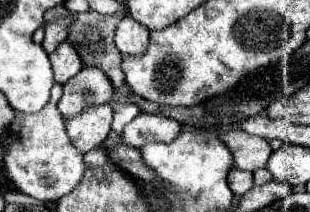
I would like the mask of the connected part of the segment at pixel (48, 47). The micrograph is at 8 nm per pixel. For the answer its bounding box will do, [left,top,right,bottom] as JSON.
[43,18,71,54]

